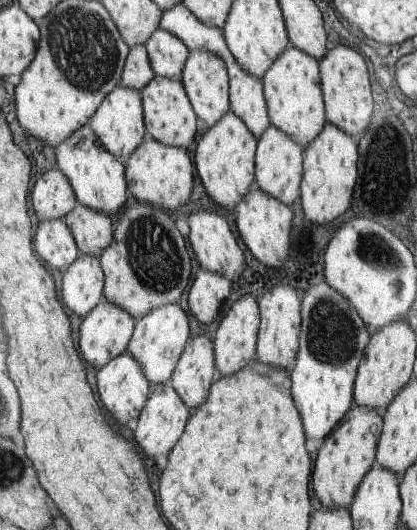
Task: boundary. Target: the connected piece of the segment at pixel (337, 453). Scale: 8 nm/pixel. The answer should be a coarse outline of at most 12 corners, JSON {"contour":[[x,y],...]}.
{"contour":[[353,406],[318,450],[314,489],[349,509],[375,463],[381,414]]}

